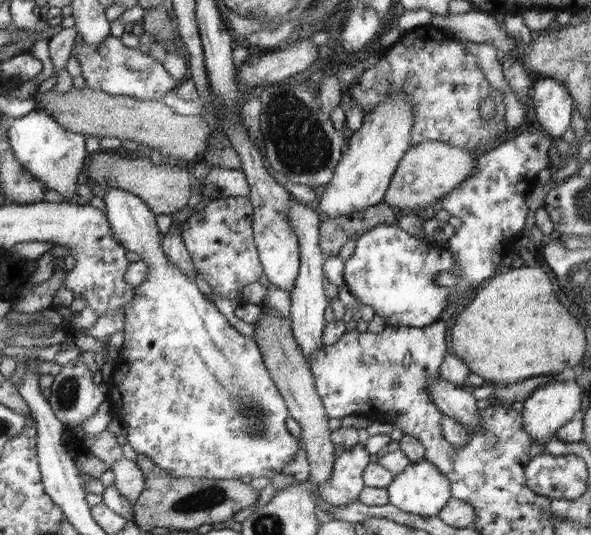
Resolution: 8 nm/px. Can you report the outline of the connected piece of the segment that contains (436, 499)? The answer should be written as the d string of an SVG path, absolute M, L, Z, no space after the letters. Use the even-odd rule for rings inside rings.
M426 458L411 462L404 470L393 478L393 482L387 487L389 504L413 513L421 517L437 517L446 505L450 503L450 478L447 478L442 470Z

